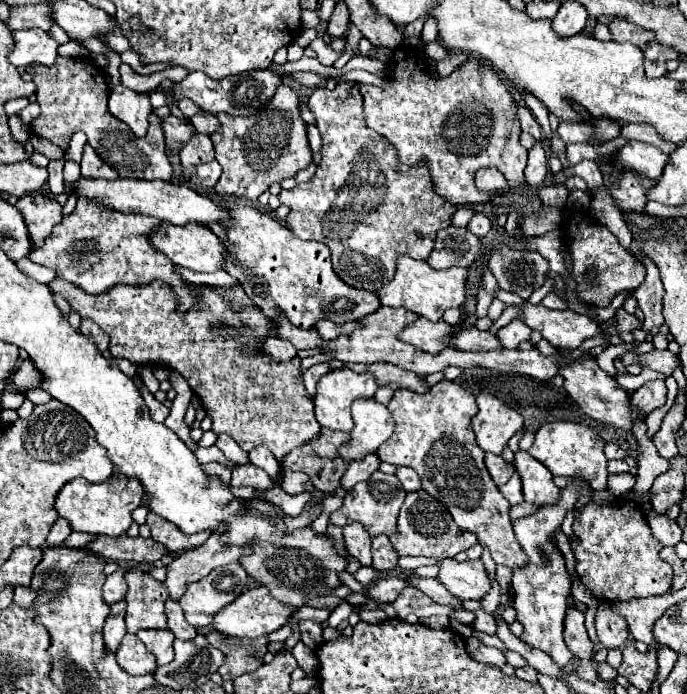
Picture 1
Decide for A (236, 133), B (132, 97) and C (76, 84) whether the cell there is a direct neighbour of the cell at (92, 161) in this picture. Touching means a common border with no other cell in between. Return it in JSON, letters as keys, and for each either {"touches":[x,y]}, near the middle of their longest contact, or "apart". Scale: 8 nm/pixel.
{"A":"apart","B":"apart","C":{"touches":[103,159]}}

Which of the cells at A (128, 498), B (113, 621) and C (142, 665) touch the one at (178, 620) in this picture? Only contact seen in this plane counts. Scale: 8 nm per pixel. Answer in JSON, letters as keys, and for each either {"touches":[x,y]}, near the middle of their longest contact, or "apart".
{"A":"apart","B":"apart","C":"apart"}

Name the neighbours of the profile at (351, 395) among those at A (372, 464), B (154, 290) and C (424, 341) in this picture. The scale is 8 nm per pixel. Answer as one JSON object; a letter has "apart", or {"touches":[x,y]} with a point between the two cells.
{"A":"apart","B":{"touches":[314,413]},"C":"apart"}

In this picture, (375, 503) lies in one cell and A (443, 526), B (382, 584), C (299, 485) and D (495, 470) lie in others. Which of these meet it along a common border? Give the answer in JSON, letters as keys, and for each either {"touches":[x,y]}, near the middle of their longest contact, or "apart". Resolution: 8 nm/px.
{"A":{"touches":[398,515]},"B":"apart","C":"apart","D":"apart"}

